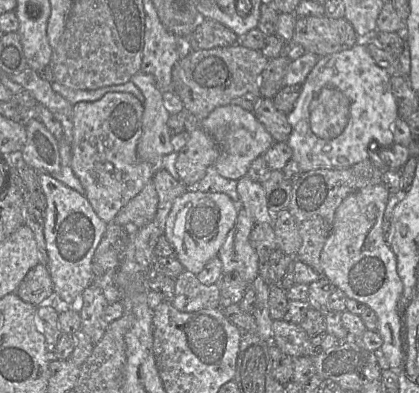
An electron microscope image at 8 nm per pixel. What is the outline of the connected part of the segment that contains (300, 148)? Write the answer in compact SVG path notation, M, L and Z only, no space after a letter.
M360 41L350 49L319 57L318 62L302 84L302 91L295 102L293 110L287 115L292 131L286 143L292 149L292 160L298 164L302 173L316 169L346 169L368 158L370 159L371 149L374 150L375 148L378 148L380 150L381 146L392 144L394 142L393 124L397 118L398 109L396 100L390 88L390 76L384 69L375 63L366 48L365 42Z

